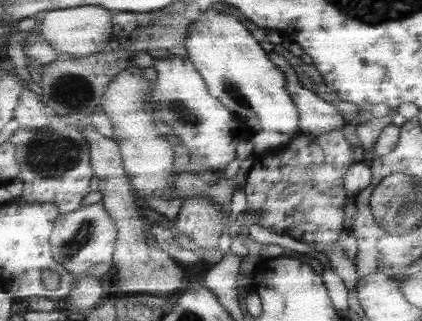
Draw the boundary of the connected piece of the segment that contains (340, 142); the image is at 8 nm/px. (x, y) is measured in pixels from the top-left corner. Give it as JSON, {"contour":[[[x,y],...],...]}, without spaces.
{"contour":[[[337,129],[325,135],[305,135],[295,137],[287,149],[279,151],[275,157],[255,155],[253,169],[247,177],[245,193],[247,193],[247,209],[255,211],[261,217],[261,227],[271,229],[277,235],[289,235],[301,243],[307,243],[311,249],[323,253],[331,245],[337,245],[337,239],[345,231],[345,177],[349,177],[349,169],[355,165],[355,147],[347,141],[345,131]]]}

